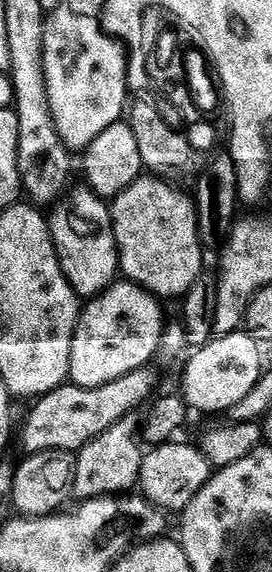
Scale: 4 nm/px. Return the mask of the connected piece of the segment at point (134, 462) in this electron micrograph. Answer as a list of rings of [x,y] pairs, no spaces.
[[[128,417],[120,423],[114,423],[112,427],[105,429],[105,433],[89,441],[89,445],[85,445],[75,455],[77,470],[71,490],[76,500],[114,497],[120,493],[130,492],[138,484],[145,451],[144,448],[139,448],[141,439],[137,434],[137,423],[133,420],[134,418]]]

